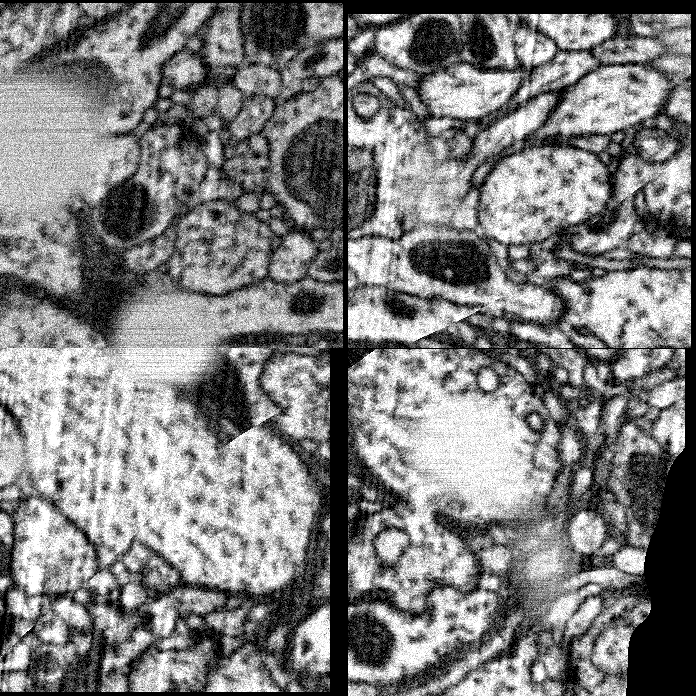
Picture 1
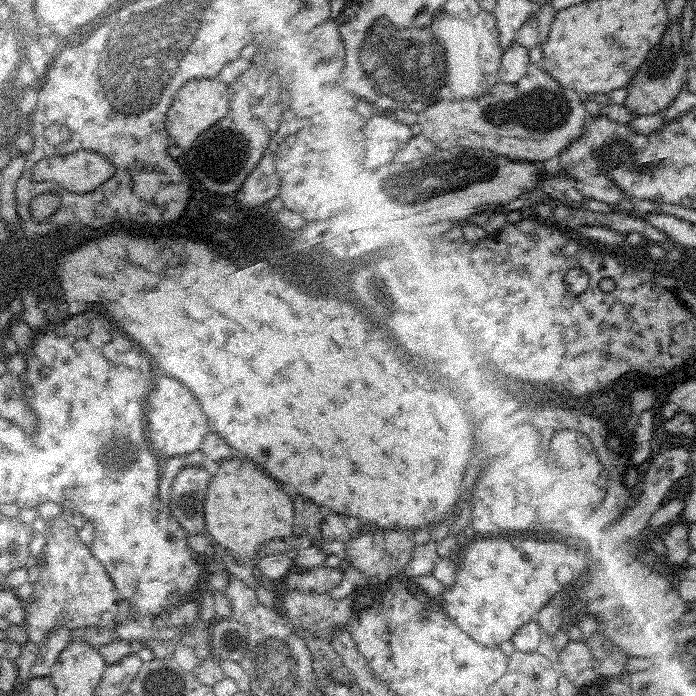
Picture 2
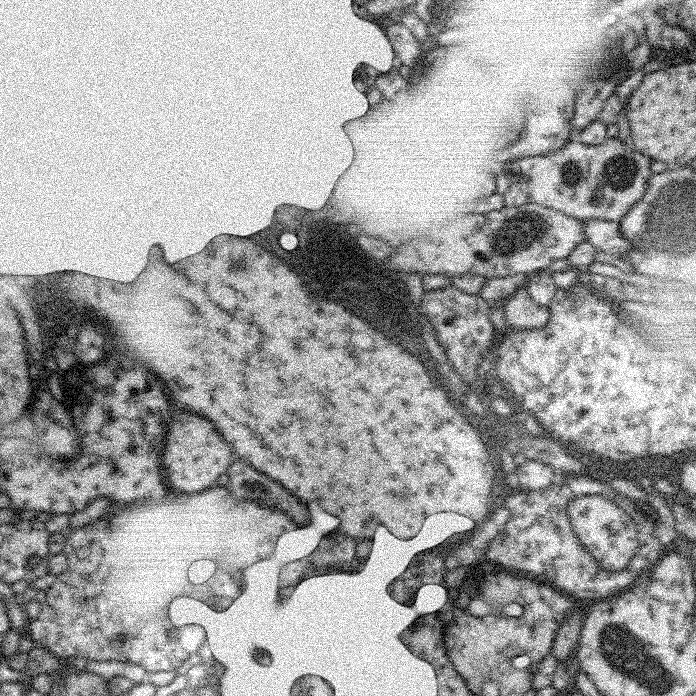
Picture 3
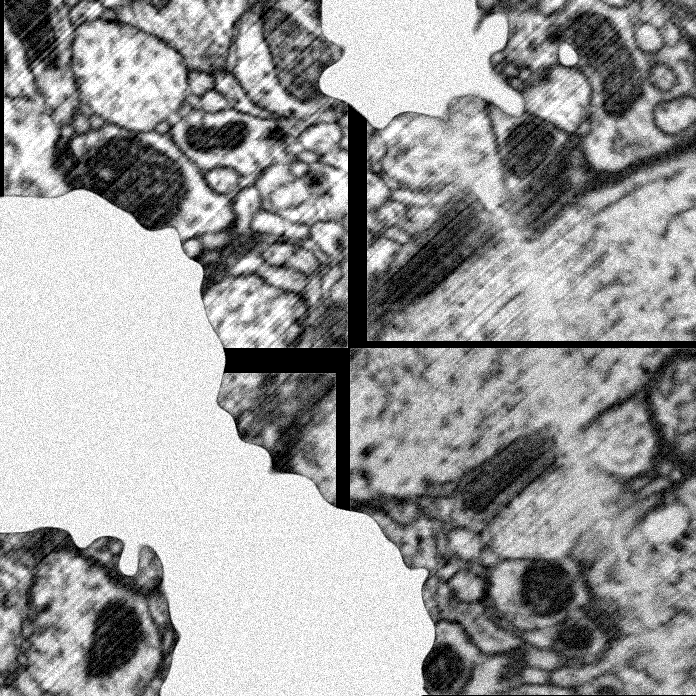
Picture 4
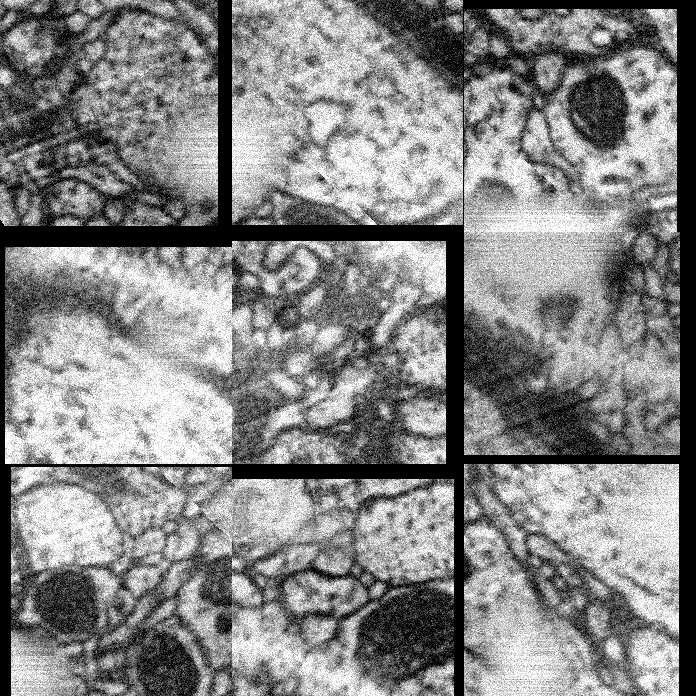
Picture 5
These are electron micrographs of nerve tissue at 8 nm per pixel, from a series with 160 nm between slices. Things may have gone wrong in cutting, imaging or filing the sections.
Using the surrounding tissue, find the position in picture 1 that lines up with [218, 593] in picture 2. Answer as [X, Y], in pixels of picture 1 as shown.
[6, 638]

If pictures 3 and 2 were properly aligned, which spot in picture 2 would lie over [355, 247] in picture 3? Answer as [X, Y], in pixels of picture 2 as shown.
[290, 220]

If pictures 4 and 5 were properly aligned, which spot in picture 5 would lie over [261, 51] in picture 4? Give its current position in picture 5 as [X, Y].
[284, 503]

